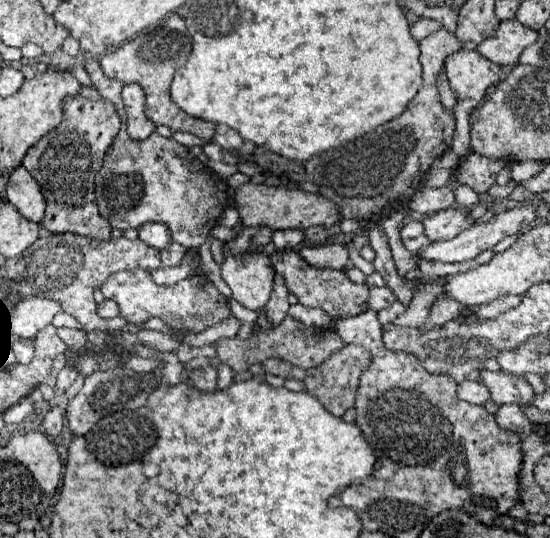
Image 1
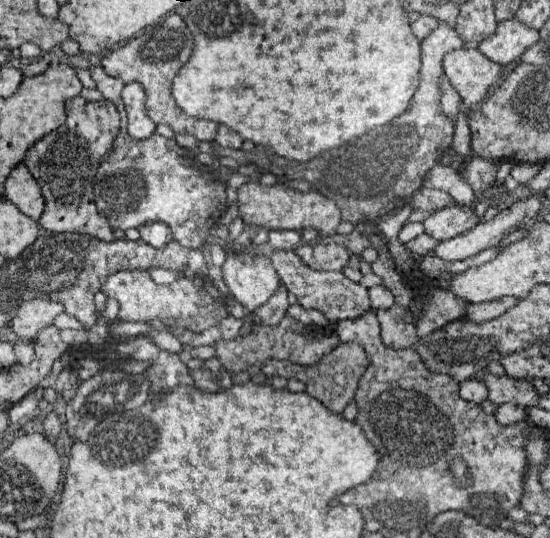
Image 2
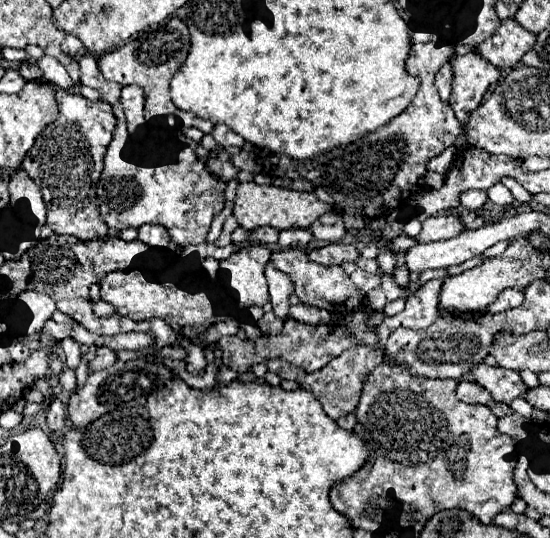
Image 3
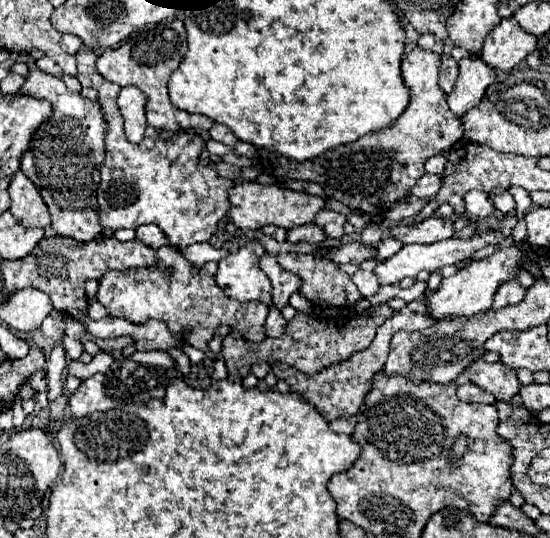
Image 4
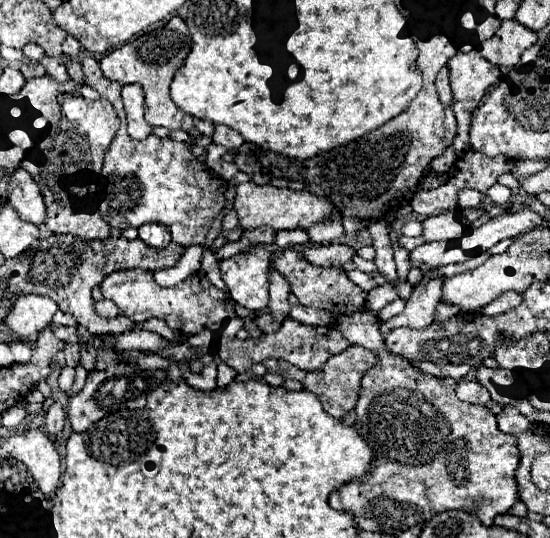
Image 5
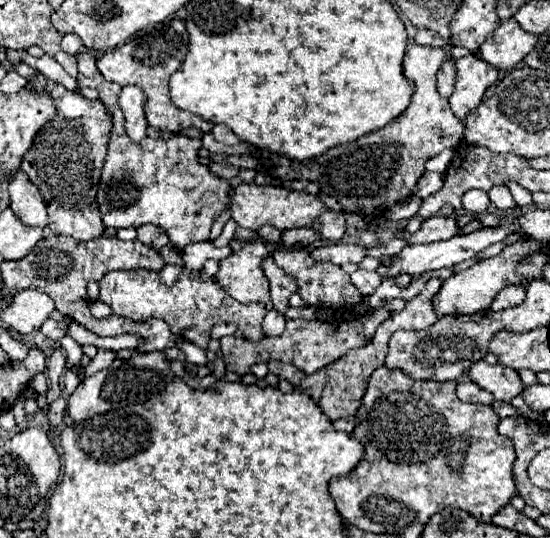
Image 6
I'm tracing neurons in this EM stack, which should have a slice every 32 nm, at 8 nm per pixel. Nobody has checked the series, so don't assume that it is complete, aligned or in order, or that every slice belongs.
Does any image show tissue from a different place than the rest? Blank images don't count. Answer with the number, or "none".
none

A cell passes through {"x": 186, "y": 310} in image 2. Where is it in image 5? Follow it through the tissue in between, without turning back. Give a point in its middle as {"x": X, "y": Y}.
{"x": 194, "y": 305}

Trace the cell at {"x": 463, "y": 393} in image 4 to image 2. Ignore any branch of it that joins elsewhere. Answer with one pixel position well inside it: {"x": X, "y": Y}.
{"x": 473, "y": 390}

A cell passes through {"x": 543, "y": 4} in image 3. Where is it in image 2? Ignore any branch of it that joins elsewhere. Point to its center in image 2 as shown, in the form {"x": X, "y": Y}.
{"x": 536, "y": 11}

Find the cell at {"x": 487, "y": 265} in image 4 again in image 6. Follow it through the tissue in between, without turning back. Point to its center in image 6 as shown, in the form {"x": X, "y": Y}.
{"x": 466, "y": 293}

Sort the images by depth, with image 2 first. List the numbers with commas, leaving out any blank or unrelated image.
2, 1, 5, 3, 6, 4

